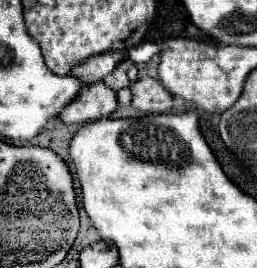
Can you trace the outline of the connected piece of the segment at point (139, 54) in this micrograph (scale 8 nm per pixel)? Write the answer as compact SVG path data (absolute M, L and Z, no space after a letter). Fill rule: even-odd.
M144 40L137 47L132 47L128 50L129 58L136 64L146 63L159 53L158 44L148 40Z

